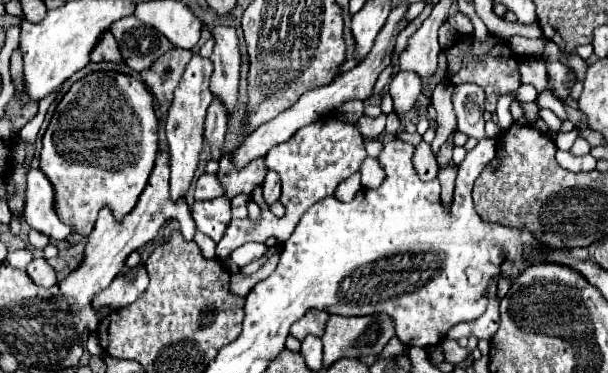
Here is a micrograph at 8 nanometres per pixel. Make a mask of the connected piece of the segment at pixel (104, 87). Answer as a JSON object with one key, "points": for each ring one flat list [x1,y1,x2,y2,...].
{"points":[[101,71,91,73,69,89,61,103,57,105,53,119,43,135,41,149,41,171,53,183,53,191,57,195,57,215,65,225,71,225,75,233,89,235,95,227,97,213,103,207,109,207,117,221,121,221,127,211,133,211,137,205,137,197,145,189,149,175,155,165,155,157,159,151,159,119,153,109,153,97,147,87,123,73]]}

